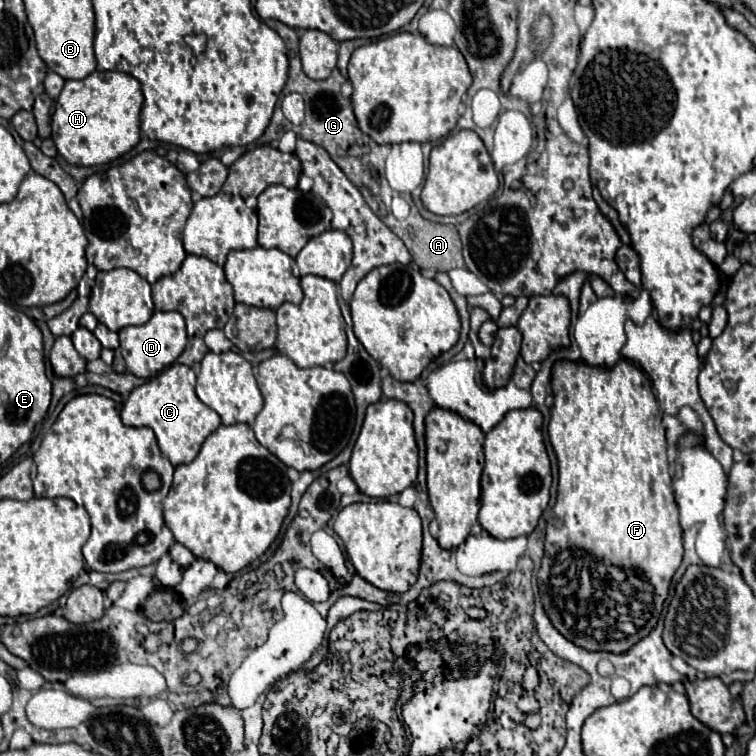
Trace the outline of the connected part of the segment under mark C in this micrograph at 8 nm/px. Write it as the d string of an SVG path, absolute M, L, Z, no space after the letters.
M172 363L150 381L132 389L128 401L122 407L122 423L130 427L150 427L156 433L160 451L170 459L174 467L194 461L204 439L222 423L220 417L216 417L216 411L208 409L208 405L196 397L194 387L194 371L186 365Z

